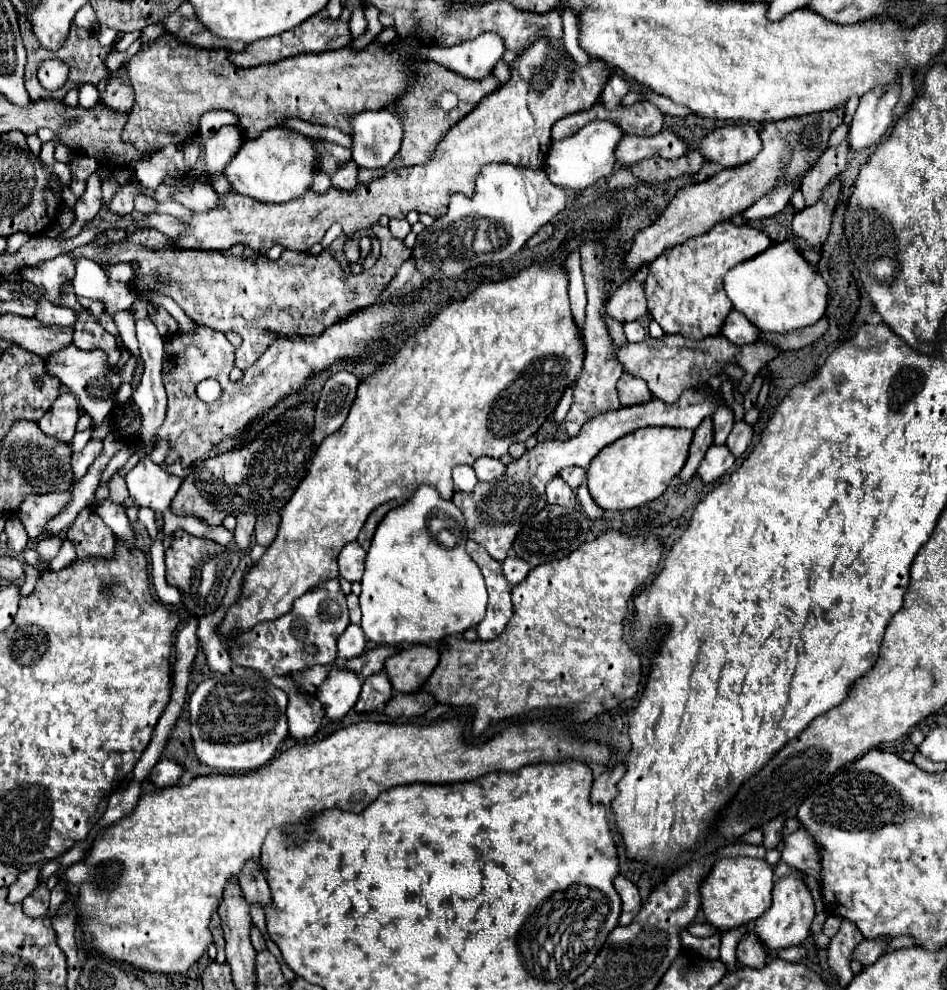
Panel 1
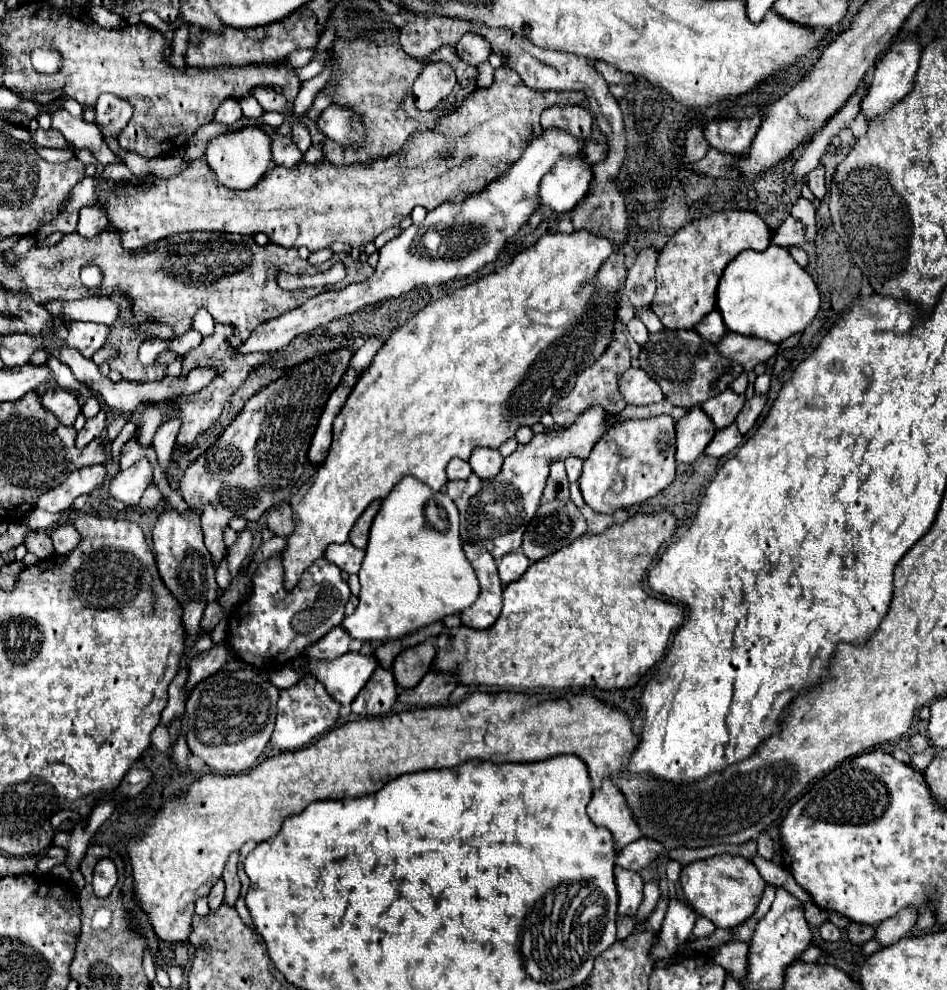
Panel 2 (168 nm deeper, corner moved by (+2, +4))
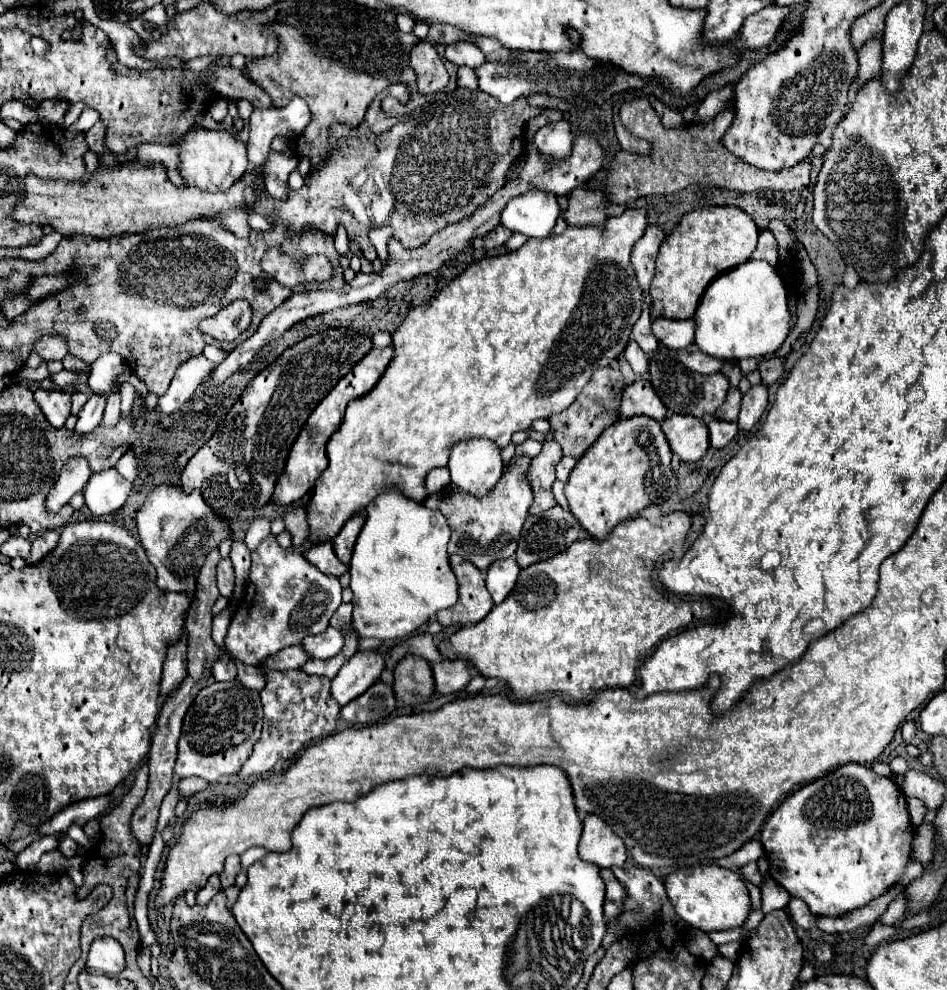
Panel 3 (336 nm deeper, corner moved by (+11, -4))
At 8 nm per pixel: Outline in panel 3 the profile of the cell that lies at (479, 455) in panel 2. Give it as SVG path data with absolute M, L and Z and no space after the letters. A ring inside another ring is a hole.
M473 438L453 446L447 468L457 488L481 498L495 488L499 476L505 472L505 462L497 444Z

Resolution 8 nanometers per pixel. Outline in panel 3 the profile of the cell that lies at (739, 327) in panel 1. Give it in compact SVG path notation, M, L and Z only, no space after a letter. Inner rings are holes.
M655 318L655 320L651 320L651 330L663 346L677 350L677 348L687 348L693 344L695 322L693 320Z

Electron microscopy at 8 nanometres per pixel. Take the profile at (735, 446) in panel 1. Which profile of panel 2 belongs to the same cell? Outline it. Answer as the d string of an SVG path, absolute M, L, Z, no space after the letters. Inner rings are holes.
M754 396L742 406L742 410L734 422L742 434L748 434L748 430L756 424L756 418L760 416L764 404L766 404L766 396Z

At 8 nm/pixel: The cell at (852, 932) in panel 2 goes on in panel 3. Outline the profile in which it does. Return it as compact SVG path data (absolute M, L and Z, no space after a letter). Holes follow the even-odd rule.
M901 894L901 896L897 896L895 900L889 902L889 908L881 916L881 922L883 924L895 924L895 922L899 922L903 918L905 910L907 910L907 894Z

